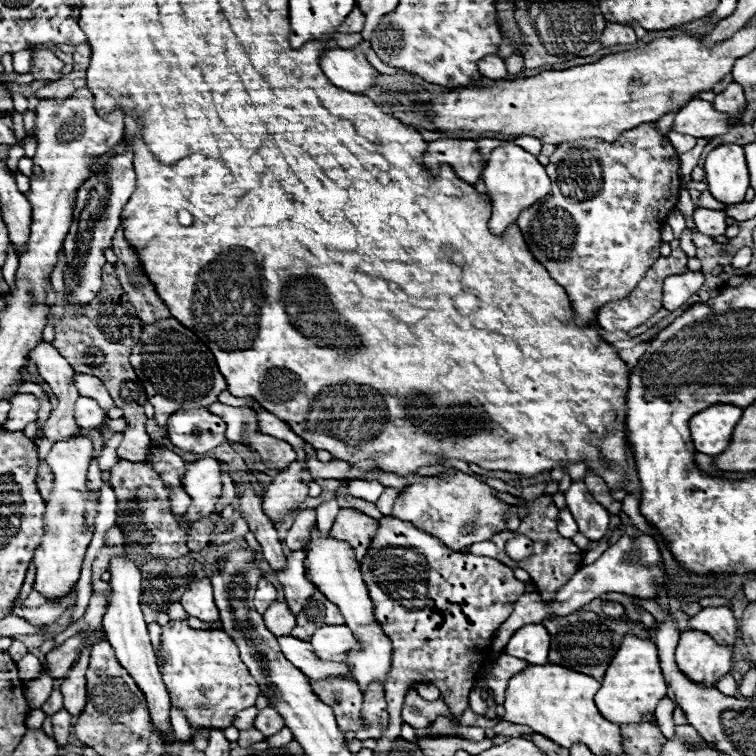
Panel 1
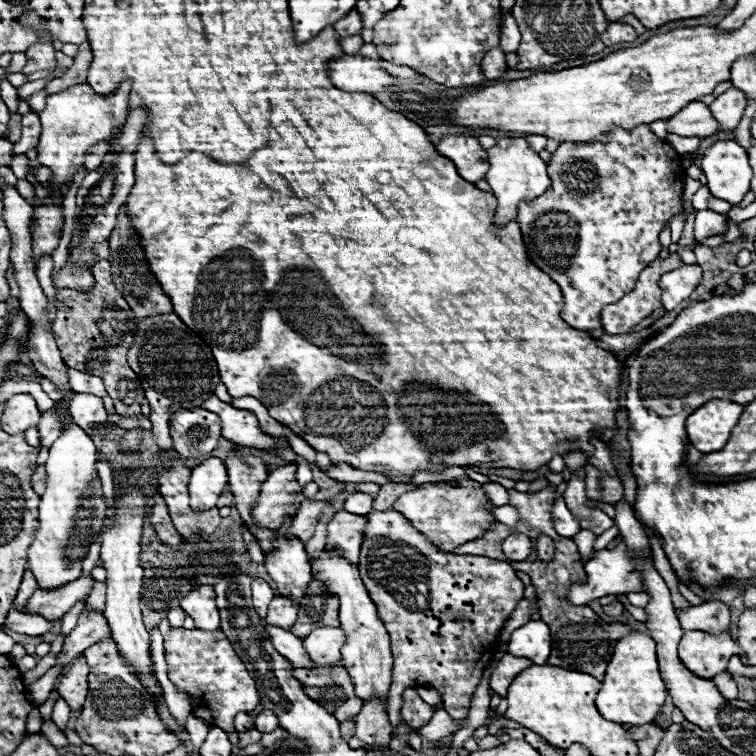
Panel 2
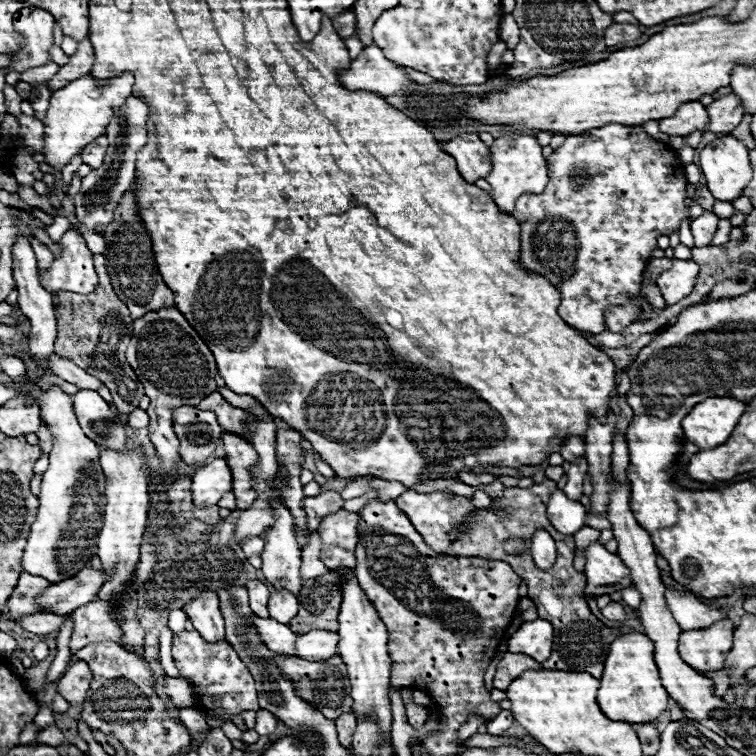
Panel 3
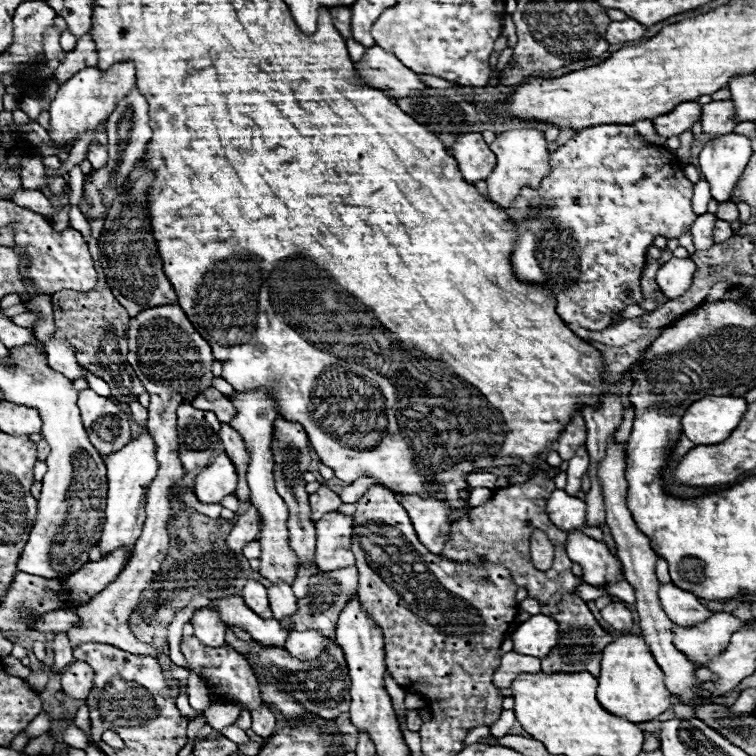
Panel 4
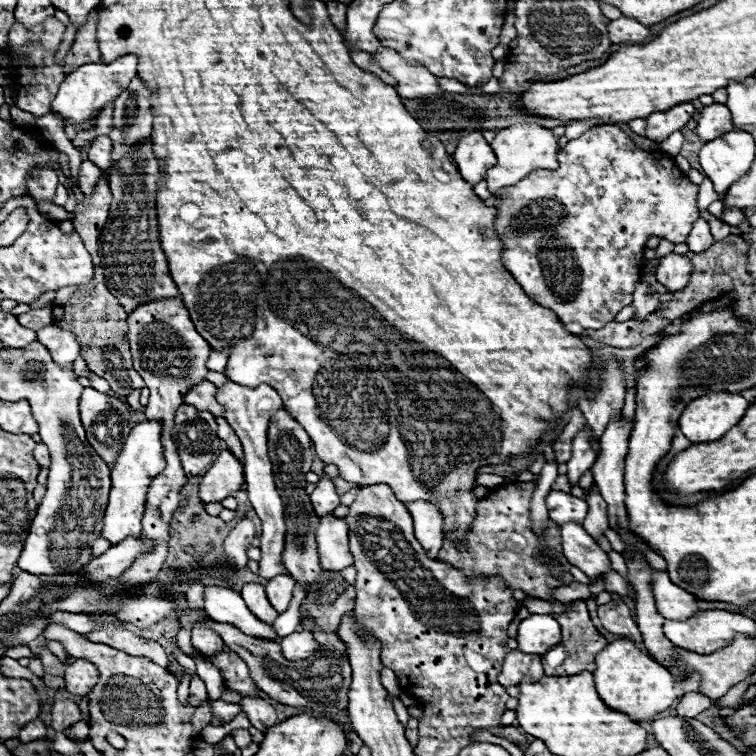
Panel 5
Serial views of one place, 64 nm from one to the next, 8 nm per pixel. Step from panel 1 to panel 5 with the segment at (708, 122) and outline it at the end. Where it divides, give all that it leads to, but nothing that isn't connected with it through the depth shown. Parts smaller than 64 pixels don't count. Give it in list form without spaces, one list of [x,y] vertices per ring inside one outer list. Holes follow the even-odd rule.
[[[684,102],[678,104],[666,112],[654,112],[646,118],[648,128],[646,128],[646,136],[650,140],[666,140],[672,132],[680,132],[690,120],[692,114],[696,112],[696,106],[692,102]]]

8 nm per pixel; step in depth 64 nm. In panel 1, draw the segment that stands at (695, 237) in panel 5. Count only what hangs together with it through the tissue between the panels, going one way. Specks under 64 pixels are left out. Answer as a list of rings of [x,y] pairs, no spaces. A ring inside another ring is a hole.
[[[696,208],[694,222],[698,226],[698,232],[706,236],[722,236],[726,232],[726,210],[708,210],[708,208]]]

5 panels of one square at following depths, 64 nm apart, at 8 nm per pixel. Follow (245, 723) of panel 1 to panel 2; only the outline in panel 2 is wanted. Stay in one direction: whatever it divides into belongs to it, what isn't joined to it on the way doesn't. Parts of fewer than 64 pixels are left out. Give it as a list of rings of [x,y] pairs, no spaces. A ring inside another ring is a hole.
[[[239,712],[234,719],[234,728],[237,732],[245,732],[253,727],[251,720],[251,713],[253,712]]]

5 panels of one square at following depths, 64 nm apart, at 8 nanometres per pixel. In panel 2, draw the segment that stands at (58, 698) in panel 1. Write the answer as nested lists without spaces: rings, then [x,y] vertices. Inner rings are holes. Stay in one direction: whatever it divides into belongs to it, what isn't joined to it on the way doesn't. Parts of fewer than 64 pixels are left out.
[[[54,690],[52,694],[50,694],[50,698],[44,702],[44,704],[40,704],[38,706],[38,710],[40,710],[40,714],[42,714],[42,718],[44,720],[50,720],[50,714],[52,714],[52,710],[54,710],[54,704],[56,704],[56,700],[58,700],[60,696],[58,696],[58,692]]]

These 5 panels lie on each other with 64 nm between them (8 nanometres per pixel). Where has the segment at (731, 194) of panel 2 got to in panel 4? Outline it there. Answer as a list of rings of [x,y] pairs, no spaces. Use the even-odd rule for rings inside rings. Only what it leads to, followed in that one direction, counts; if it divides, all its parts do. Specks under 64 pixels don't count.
[[[734,132],[724,134],[724,138],[716,138],[702,148],[700,170],[710,184],[714,200],[726,202],[732,198],[734,188],[740,182],[750,156],[750,140]]]

